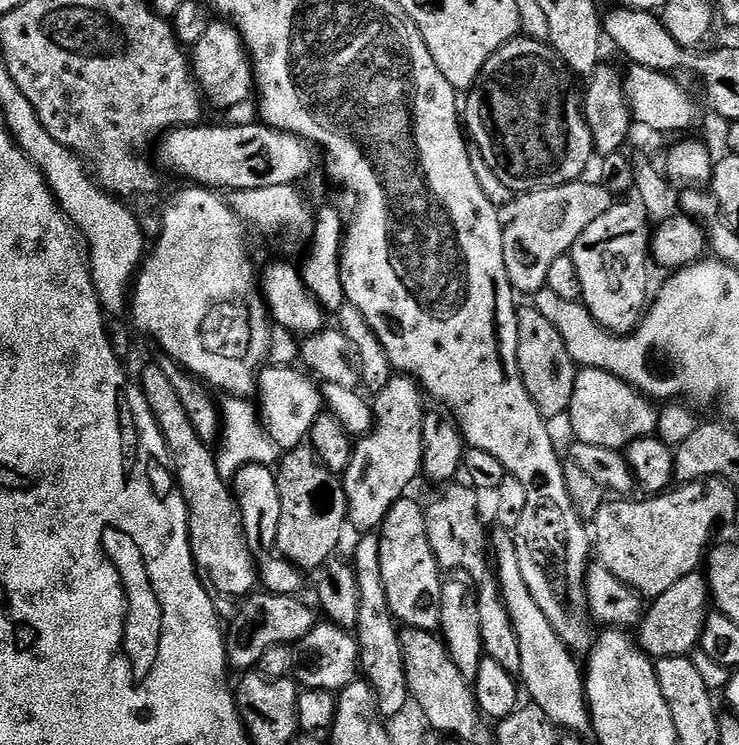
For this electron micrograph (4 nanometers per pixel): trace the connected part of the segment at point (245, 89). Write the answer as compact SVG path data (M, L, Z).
M212 22L198 42L191 45L190 63L200 85L203 99L216 108L236 108L253 99L256 76L252 73L252 58L244 39L227 22Z

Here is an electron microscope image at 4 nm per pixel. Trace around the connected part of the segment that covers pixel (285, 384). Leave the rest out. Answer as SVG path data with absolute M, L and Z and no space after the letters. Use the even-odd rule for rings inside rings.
M265 366L258 372L260 419L263 420L264 429L268 431L270 438L281 450L299 449L299 444L308 440L308 431L314 426L314 418L318 418L324 408L321 385L307 371L297 368Z

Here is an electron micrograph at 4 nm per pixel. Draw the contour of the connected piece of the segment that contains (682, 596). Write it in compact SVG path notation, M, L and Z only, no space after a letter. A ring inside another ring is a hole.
M697 570L678 578L666 594L655 597L647 605L644 618L638 625L638 646L653 661L688 656L697 651L704 620L710 615L710 593L708 581L703 571ZM709 604L709 608L708 608Z

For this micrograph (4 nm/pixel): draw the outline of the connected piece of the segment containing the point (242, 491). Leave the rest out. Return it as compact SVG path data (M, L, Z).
M251 464L234 477L234 495L240 506L240 517L244 527L244 537L256 560L258 580L267 591L278 596L294 596L301 590L306 579L305 573L276 550L278 538L278 518L282 518L282 502L278 498L276 472L267 464Z

